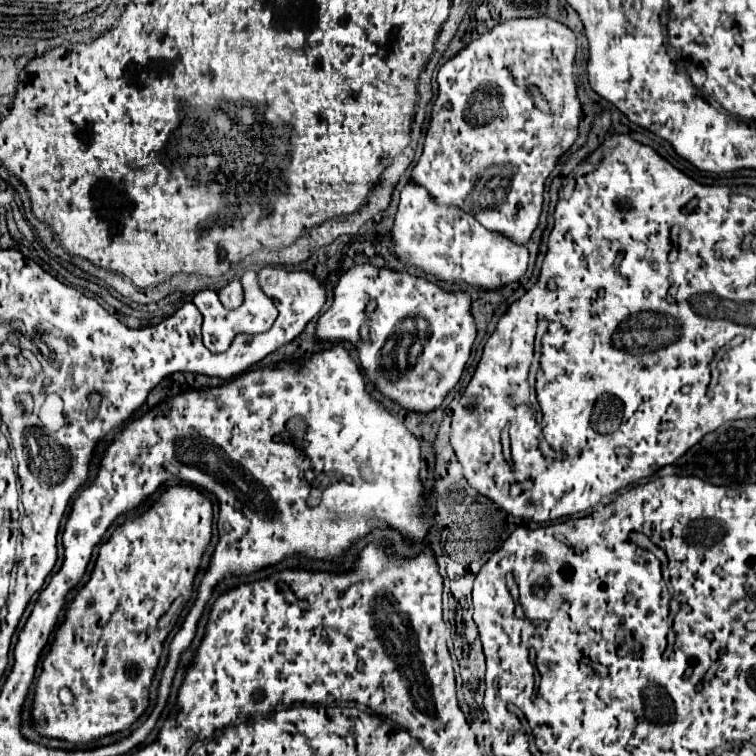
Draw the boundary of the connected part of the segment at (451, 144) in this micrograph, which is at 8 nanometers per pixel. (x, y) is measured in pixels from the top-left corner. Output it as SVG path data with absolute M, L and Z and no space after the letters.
M546 16L540 18L514 18L502 24L496 24L492 30L484 32L478 40L472 40L466 48L462 48L454 58L450 58L438 70L438 98L432 106L430 126L424 138L424 150L418 164L412 168L412 182L426 188L428 194L442 206L456 206L468 214L472 214L484 228L510 238L514 244L526 244L538 226L538 216L542 210L542 194L544 182L550 176L556 160L564 154L576 140L578 134L578 120L580 120L580 102L576 94L576 80L574 80L574 56L576 56L576 36L574 32Z

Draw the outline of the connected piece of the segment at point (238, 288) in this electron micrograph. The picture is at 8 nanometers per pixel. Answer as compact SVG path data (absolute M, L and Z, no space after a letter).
M234 280L234 282L230 282L228 286L224 286L224 288L220 290L220 300L222 300L222 304L224 304L228 310L240 308L242 302L244 302L242 282L240 282L240 280Z

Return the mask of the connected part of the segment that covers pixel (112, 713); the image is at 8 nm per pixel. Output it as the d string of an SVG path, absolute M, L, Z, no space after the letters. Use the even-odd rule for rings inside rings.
M170 486L148 512L120 524L112 538L100 546L92 576L70 602L66 620L58 628L56 640L36 682L32 718L36 722L48 722L44 736L68 740L72 744L88 744L106 734L128 730L146 710L148 690L160 660L162 644L174 626L174 622L168 622L164 628L162 616L176 598L190 596L200 558L212 538L210 526L212 502L192 486ZM62 686L68 686L74 694L74 702L68 706L58 700L58 690Z

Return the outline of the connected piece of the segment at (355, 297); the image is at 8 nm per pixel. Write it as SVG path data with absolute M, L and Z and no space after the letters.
M376 266L350 268L334 288L330 310L318 318L316 326L318 342L350 342L358 350L360 366L374 388L410 414L434 412L444 402L462 376L474 338L476 326L470 314L470 296L466 292L448 292L424 278Z

